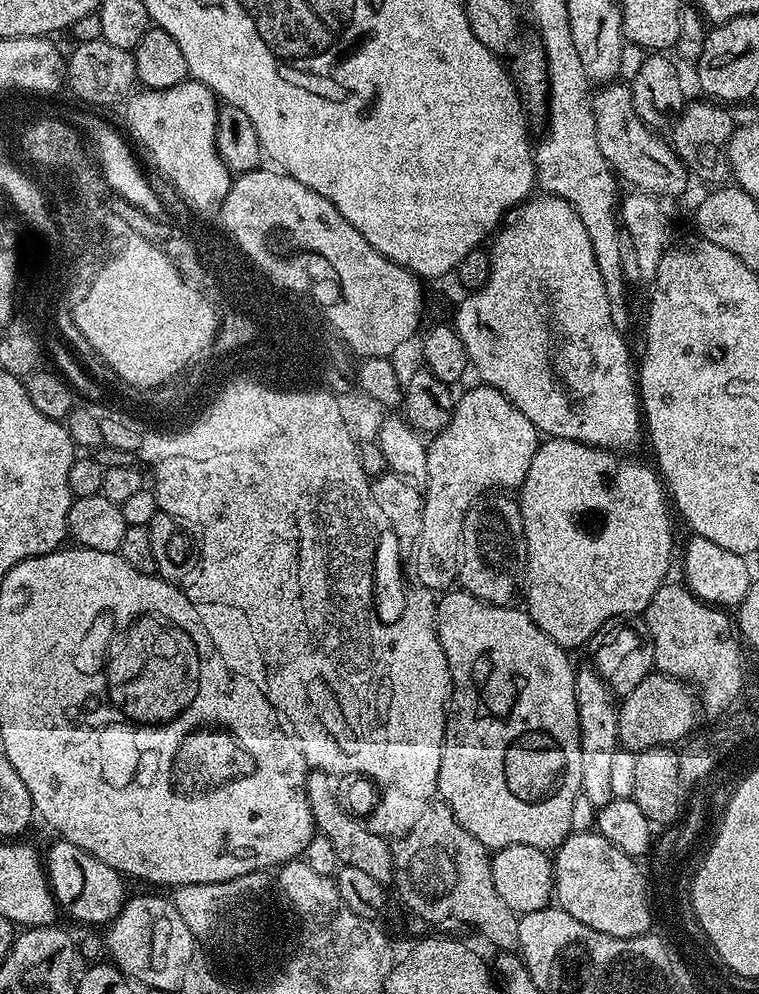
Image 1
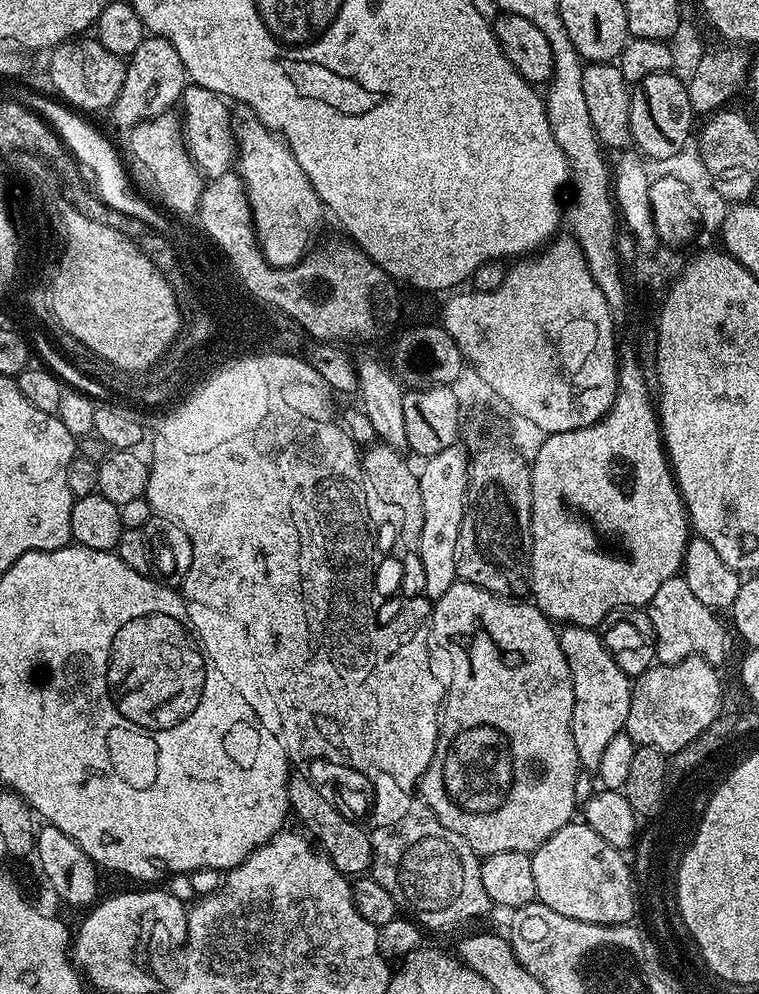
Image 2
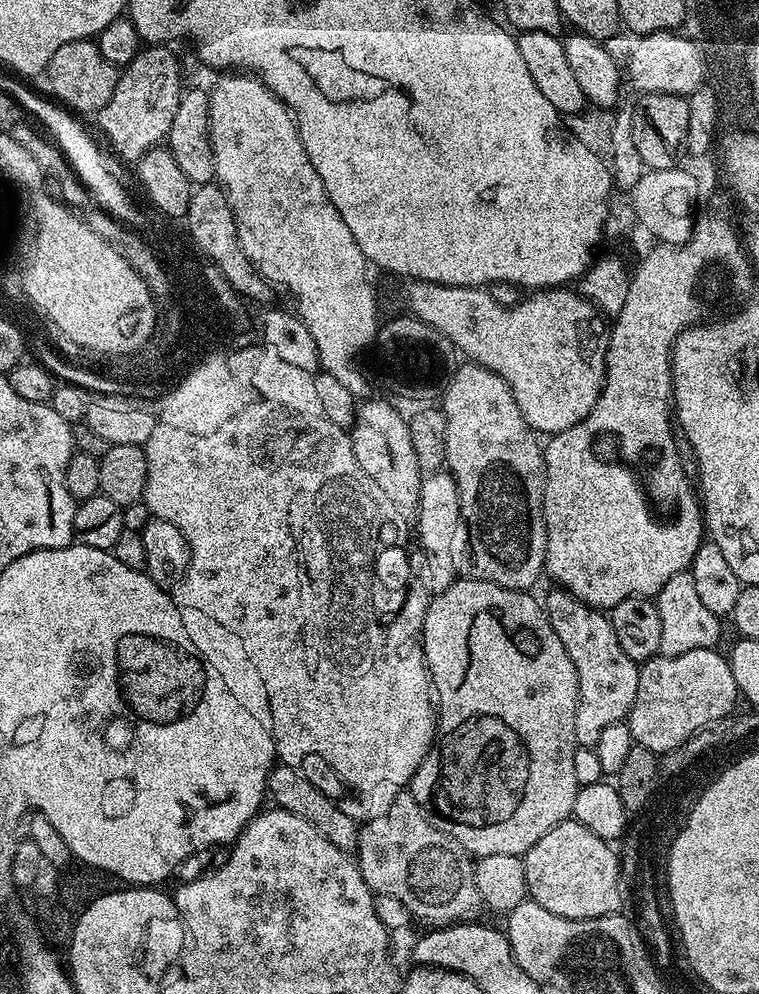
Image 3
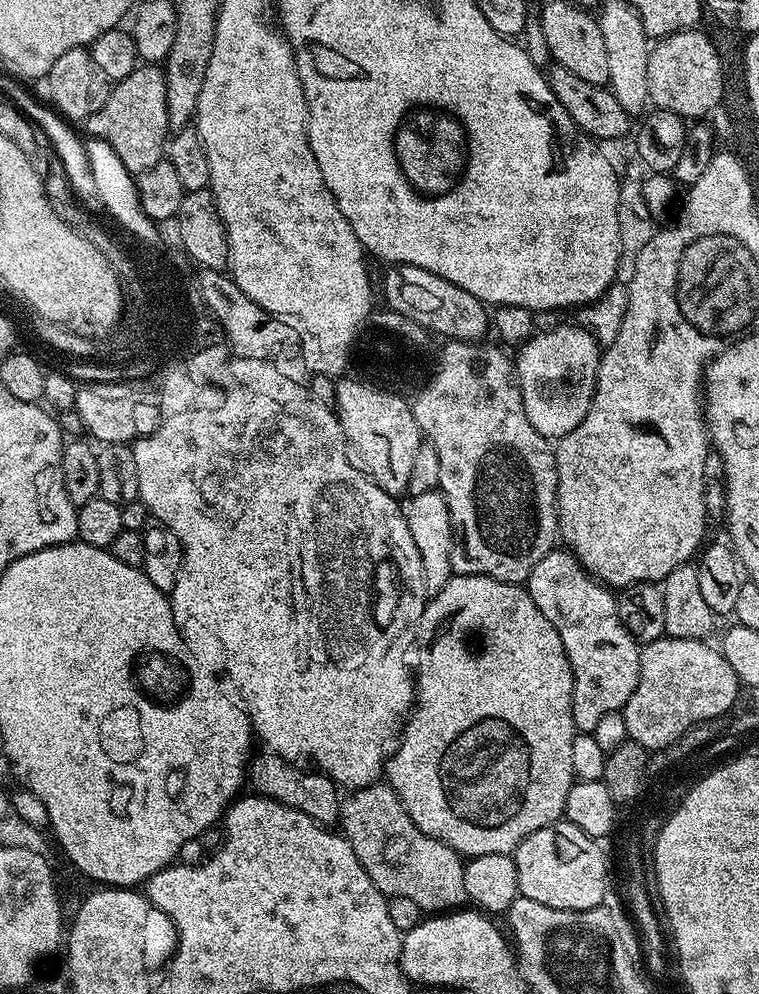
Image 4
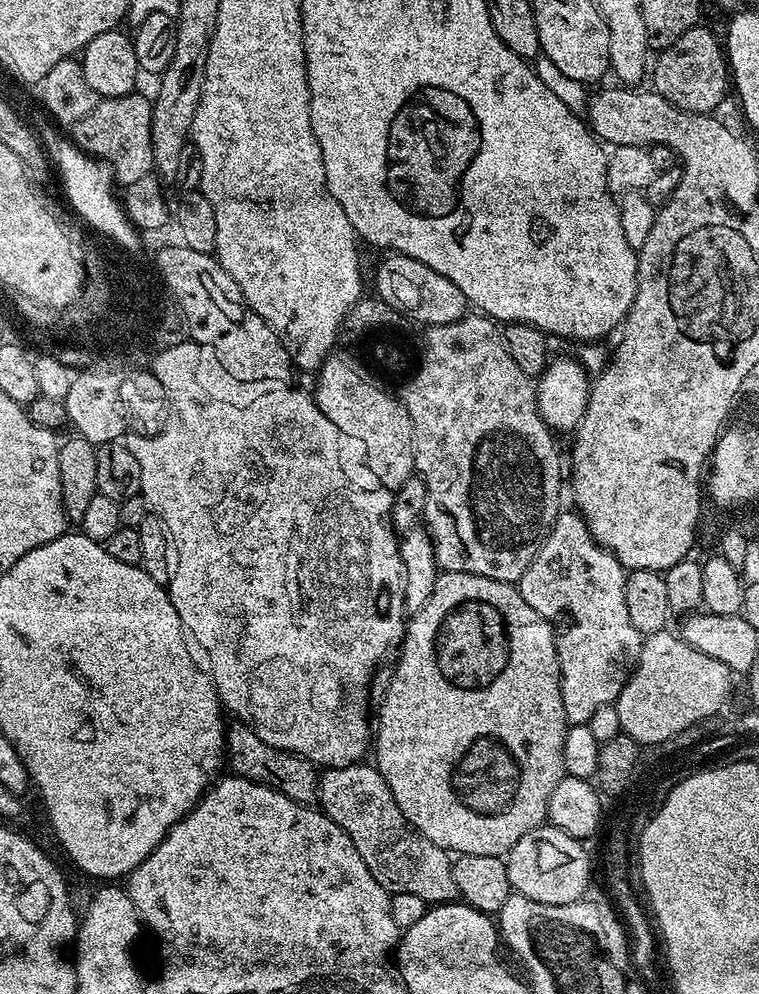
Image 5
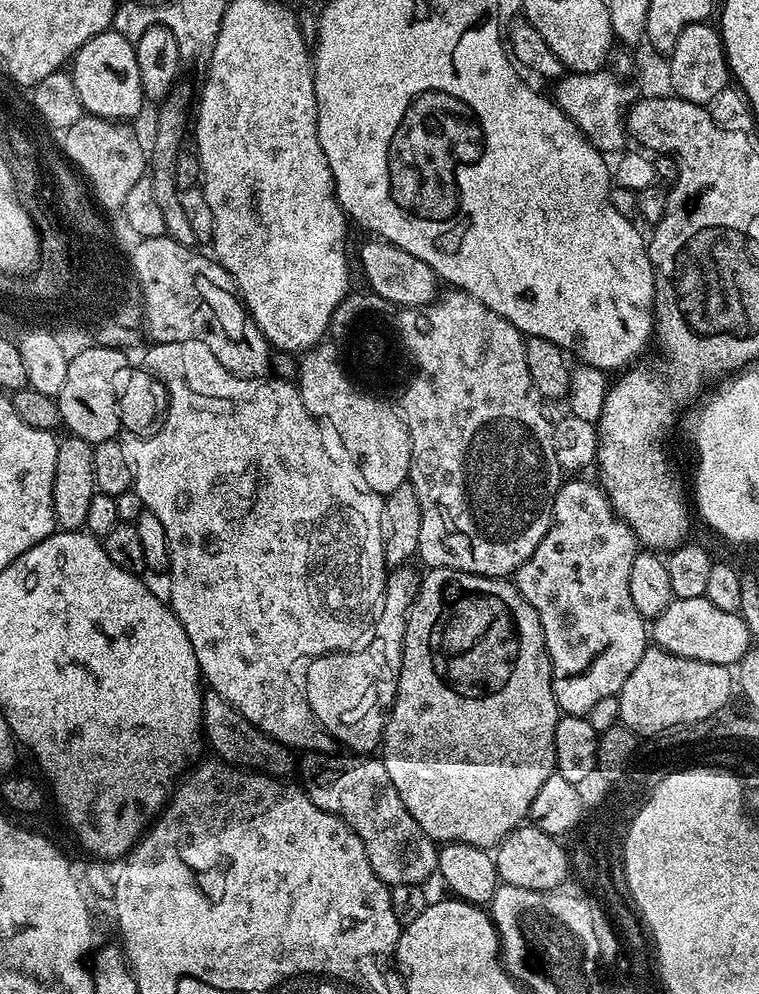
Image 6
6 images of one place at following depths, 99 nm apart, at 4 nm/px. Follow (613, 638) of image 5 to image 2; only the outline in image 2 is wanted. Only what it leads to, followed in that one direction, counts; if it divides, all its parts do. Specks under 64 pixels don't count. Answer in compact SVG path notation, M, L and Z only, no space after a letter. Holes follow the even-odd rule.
M565 624L558 635L574 682L574 714L570 718L574 750L578 750L581 769L595 770L614 734L626 729L633 681L624 673L622 666L618 666L612 652L606 650L603 635L596 628Z

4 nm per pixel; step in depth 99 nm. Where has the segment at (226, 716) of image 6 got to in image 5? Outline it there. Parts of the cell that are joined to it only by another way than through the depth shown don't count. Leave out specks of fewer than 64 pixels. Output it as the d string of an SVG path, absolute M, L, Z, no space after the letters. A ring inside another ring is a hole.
M232 723L227 725L224 733L224 750L227 767L232 767L229 769L235 775L246 778L250 782L270 786L299 804L312 806L317 803L320 787L317 765L303 760L300 756L295 756L293 752L283 752L280 748L262 742L258 734L254 734L254 730L247 724Z

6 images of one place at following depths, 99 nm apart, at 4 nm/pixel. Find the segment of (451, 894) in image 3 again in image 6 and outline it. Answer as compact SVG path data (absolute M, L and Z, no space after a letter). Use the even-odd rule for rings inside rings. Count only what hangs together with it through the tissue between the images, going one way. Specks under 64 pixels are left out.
M309 751L299 757L298 764L308 768L308 781L302 784L310 802L346 822L362 842L374 874L389 886L396 884L423 885L431 876L437 875L437 845L414 822L406 810L390 774L386 774L383 759L372 754L343 754L336 756L327 752Z

